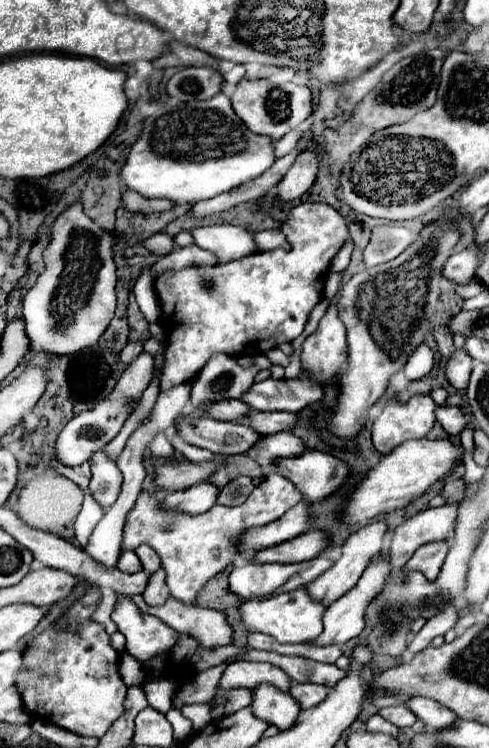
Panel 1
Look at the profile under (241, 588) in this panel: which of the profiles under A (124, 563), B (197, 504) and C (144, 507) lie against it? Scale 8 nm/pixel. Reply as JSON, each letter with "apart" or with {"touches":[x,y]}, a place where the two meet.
{"A":"apart","B":"apart","C":{"touches":[243,561]}}

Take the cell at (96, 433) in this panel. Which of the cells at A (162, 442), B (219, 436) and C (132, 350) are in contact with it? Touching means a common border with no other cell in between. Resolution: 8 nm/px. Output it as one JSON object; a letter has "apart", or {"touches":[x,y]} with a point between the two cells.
{"A":"apart","B":"apart","C":{"touches":[135,358]}}

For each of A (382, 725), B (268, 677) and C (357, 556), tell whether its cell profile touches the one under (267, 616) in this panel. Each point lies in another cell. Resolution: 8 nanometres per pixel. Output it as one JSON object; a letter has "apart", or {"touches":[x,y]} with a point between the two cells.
{"A":"apart","B":"apart","C":{"touches":[313,599]}}

